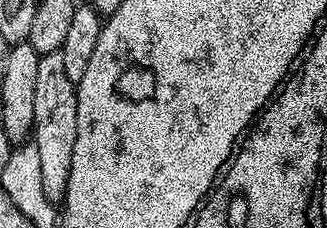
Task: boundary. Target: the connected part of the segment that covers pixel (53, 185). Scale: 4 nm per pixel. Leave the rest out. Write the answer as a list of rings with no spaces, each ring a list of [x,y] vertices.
[[[61,51],[41,57],[37,81],[35,81],[35,122],[31,143],[39,150],[39,167],[43,173],[43,186],[50,200],[64,201],[67,180],[71,174],[71,154],[75,154],[75,134],[77,133],[77,85],[67,78]]]

